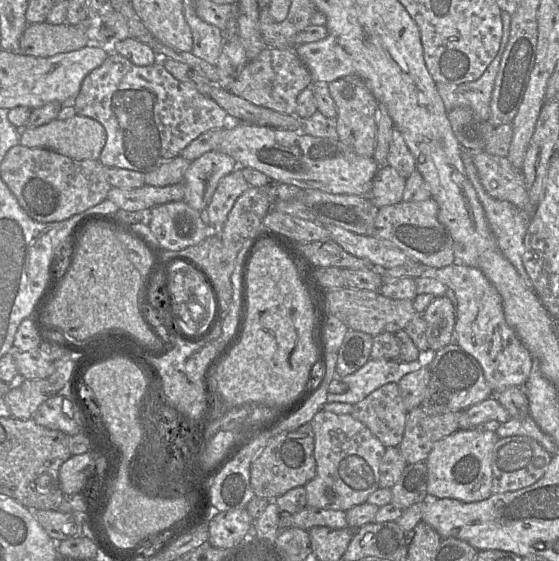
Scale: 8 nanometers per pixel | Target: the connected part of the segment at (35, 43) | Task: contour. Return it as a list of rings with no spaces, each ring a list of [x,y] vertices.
[[[46,21],[28,24],[20,38],[19,53],[34,57],[52,57],[84,48],[88,38],[78,26],[53,25]]]

